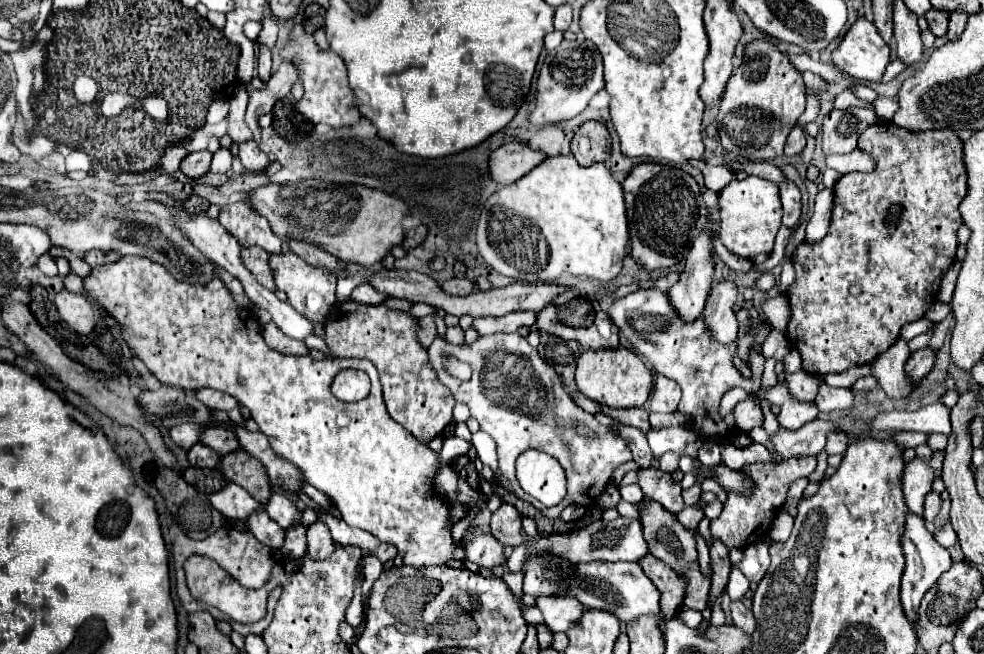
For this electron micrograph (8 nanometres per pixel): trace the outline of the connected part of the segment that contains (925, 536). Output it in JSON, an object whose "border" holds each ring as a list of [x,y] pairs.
{"border":[[[906,512],[906,524],[904,524],[904,532],[902,532],[902,550],[904,550],[904,558],[906,558],[906,568],[902,574],[902,586],[900,586],[900,600],[902,600],[902,608],[906,618],[912,622],[912,626],[918,626],[918,608],[920,608],[920,600],[924,596],[924,592],[930,588],[930,584],[934,584],[940,574],[944,574],[952,560],[946,548],[942,548],[932,534],[926,530],[922,516],[914,516],[914,512]]]}

